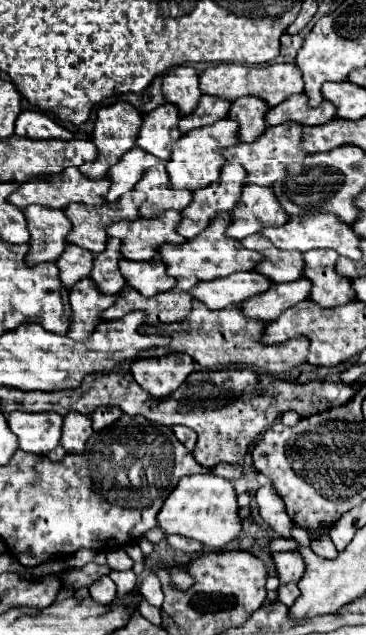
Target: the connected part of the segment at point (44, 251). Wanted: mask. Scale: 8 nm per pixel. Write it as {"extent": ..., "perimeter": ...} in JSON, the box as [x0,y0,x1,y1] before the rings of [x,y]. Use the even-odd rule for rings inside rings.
{"extent":[24,204,72,266],"perimeter":[[[36,204],[24,208],[24,212],[32,234],[26,264],[36,266],[42,262],[56,262],[66,248],[66,236],[72,230],[72,222],[64,210],[58,208],[42,208]]]}

